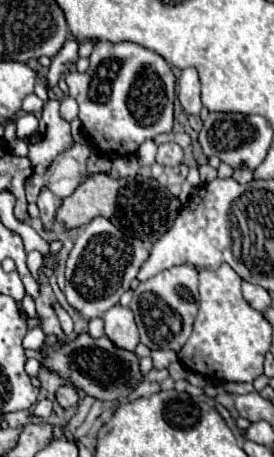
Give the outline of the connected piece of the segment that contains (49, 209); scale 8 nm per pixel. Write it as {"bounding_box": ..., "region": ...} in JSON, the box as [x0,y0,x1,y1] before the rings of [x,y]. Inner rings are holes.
{"bounding_box":[39,189,61,231],"region":[[[43,189],[43,193],[39,195],[39,211],[41,211],[41,221],[43,221],[43,229],[51,231],[53,223],[55,223],[55,213],[61,205],[61,201],[57,197],[51,197],[51,193],[47,193],[47,189]]]}

